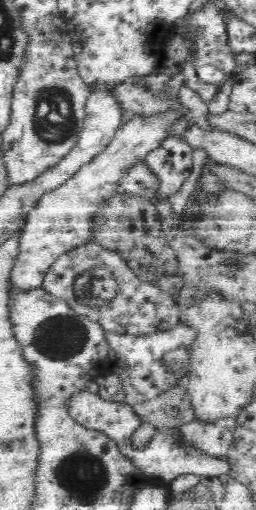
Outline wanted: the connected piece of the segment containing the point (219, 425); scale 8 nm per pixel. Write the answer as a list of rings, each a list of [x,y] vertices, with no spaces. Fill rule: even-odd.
[[[238,414],[219,417],[215,421],[196,418],[182,425],[180,429],[186,441],[206,449],[213,456],[227,457],[237,425]]]

